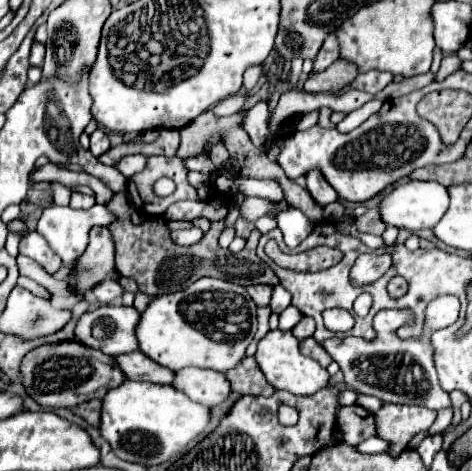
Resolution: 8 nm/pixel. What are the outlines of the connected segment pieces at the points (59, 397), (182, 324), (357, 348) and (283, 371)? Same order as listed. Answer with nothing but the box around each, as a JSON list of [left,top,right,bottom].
[[20,340,126,408],[136,278,258,372],[322,332,452,410],[254,330,330,394]]

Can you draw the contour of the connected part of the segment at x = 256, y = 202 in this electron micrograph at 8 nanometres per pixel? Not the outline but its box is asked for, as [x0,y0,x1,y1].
[240,198,274,222]

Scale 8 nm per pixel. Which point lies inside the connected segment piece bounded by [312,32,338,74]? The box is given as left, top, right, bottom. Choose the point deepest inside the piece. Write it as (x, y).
(328, 53)

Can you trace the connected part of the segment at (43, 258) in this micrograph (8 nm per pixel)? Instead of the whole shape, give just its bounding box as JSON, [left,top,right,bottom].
[20,232,60,272]

